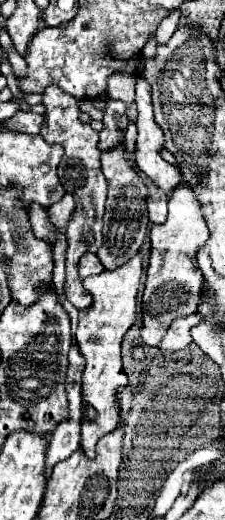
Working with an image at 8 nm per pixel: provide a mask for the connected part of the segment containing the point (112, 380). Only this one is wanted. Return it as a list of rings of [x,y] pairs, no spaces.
[[[138,251],[124,265],[116,269],[106,269],[100,275],[86,277],[82,281],[84,289],[92,295],[92,305],[80,311],[80,323],[76,331],[80,353],[86,359],[84,377],[82,377],[82,395],[84,395],[84,401],[90,407],[94,407],[98,413],[94,421],[86,419],[86,423],[82,423],[80,445],[84,447],[88,457],[94,457],[96,441],[118,425],[118,407],[114,405],[114,393],[118,387],[128,383],[128,377],[120,361],[120,341],[136,321],[136,295],[140,287],[140,275],[142,275],[142,253]]]

